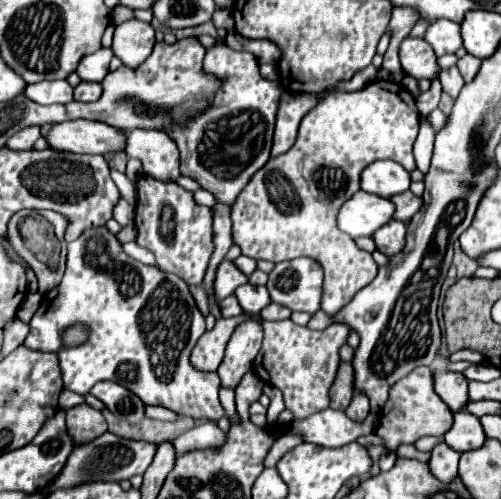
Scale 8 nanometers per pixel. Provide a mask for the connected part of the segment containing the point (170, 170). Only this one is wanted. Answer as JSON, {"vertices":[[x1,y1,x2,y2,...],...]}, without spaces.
{"vertices":[[134,129,128,133,128,157,142,161,144,175,176,181,180,177,178,145,164,131]]}

